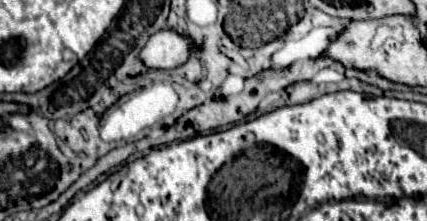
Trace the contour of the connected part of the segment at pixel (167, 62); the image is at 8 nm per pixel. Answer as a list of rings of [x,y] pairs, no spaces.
[[[161,29],[151,35],[147,45],[141,49],[141,59],[151,69],[173,69],[187,61],[191,45],[191,39],[177,35],[171,29]]]

